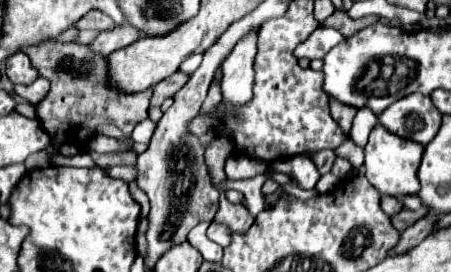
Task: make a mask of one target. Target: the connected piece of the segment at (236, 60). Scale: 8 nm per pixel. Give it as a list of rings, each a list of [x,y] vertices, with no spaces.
[[[256,31],[246,35],[222,63],[222,97],[232,105],[242,105],[252,99],[254,83],[254,55],[256,55]]]

